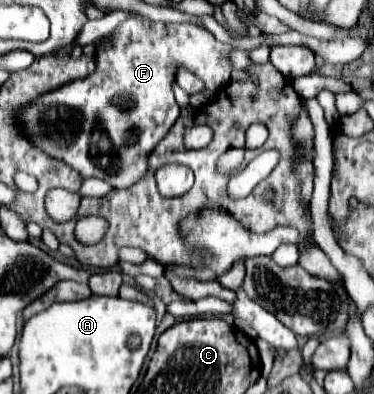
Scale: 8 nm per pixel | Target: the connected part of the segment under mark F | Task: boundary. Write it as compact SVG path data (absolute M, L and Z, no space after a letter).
M128 18L112 34L100 38L96 48L96 72L88 74L84 80L72 80L52 92L44 92L44 96L20 108L16 124L20 124L20 130L28 136L28 140L32 140L32 144L36 144L36 148L42 148L48 156L62 160L82 178L92 176L108 182L112 188L128 188L146 174L148 154L180 116L180 108L172 92L178 68L182 66L194 72L204 82L205 89L216 94L230 82L232 70L228 54L232 50L232 46L220 44L206 28L196 24L148 24L138 18Z

